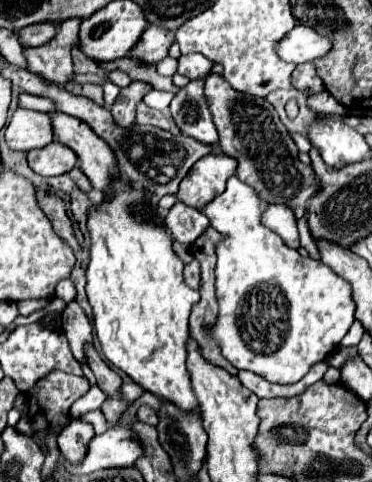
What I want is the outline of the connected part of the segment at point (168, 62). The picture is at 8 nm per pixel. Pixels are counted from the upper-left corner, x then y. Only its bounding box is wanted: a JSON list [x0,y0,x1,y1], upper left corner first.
[157,56,177,76]

